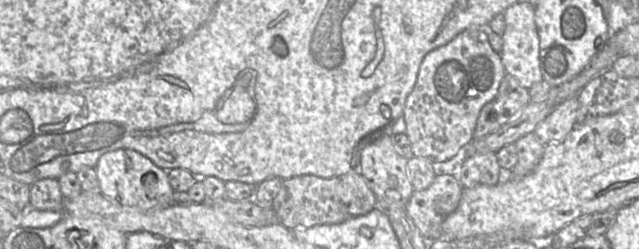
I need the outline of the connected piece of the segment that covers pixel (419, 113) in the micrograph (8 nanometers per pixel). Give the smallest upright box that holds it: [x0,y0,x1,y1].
[403,26,506,163]

